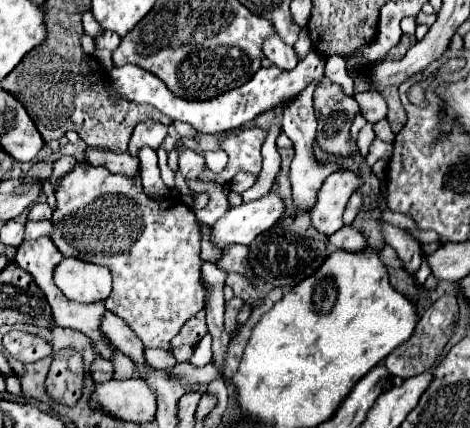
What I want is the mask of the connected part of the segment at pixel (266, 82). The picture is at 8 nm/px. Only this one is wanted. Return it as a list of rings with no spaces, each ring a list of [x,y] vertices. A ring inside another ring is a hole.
[[[311,51],[291,71],[283,71],[275,65],[271,65],[267,69],[261,67],[253,75],[253,79],[247,81],[245,85],[231,89],[223,95],[217,95],[215,99],[203,99],[203,101],[189,101],[189,99],[177,97],[175,93],[171,93],[167,89],[167,85],[159,77],[151,75],[149,71],[143,71],[141,67],[135,67],[135,65],[113,67],[109,73],[109,79],[111,79],[111,103],[115,103],[115,99],[131,99],[133,103],[149,103],[149,105],[157,107],[163,115],[167,115],[171,121],[187,123],[195,131],[225,133],[225,131],[233,131],[233,129],[241,127],[243,123],[253,121],[263,111],[281,107],[283,103],[287,103],[295,95],[299,95],[303,91],[303,87],[307,87],[311,81],[315,81],[315,79],[319,81],[321,79],[321,55]]]

